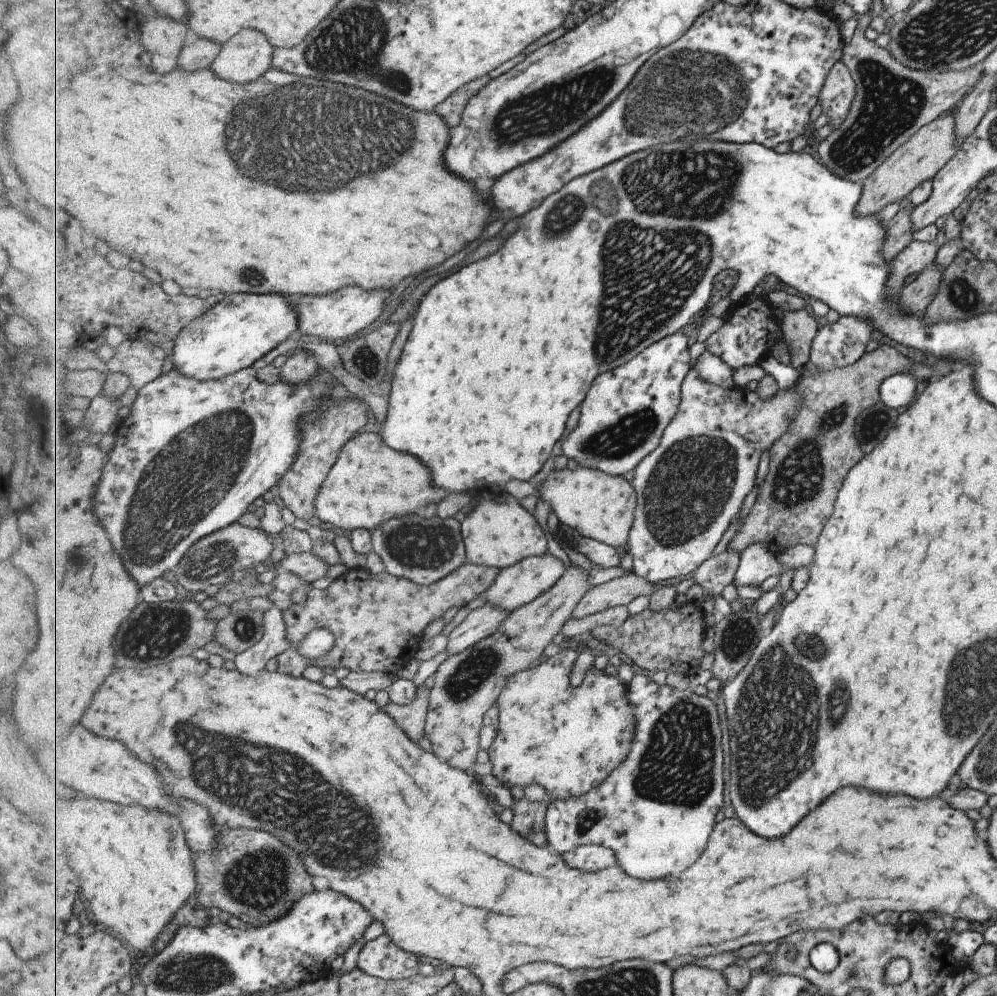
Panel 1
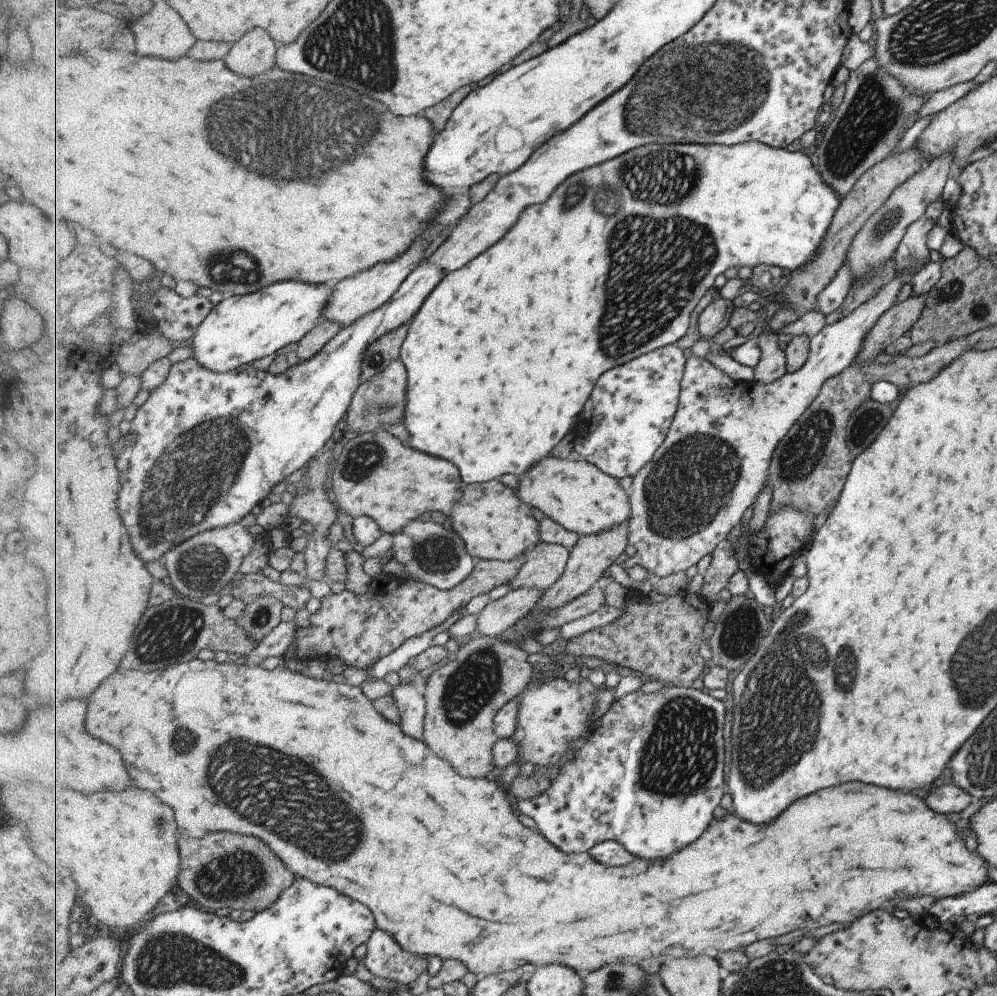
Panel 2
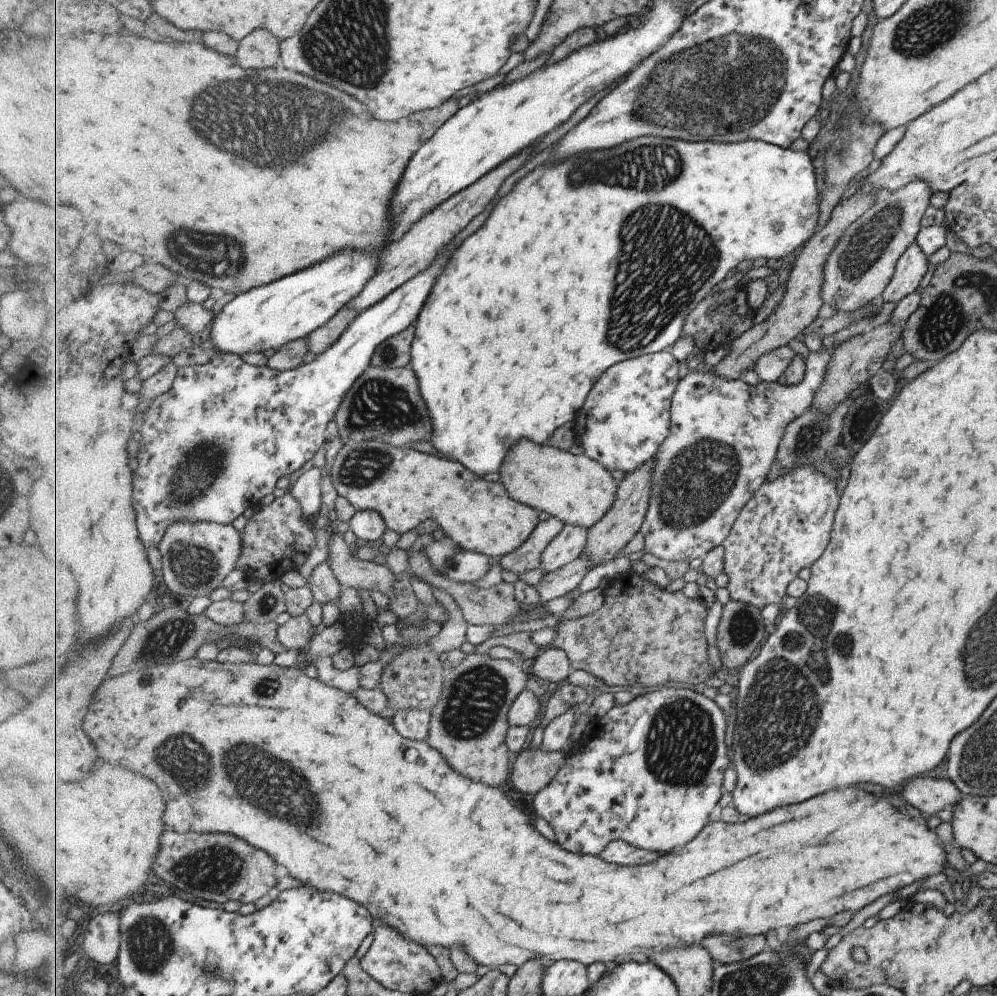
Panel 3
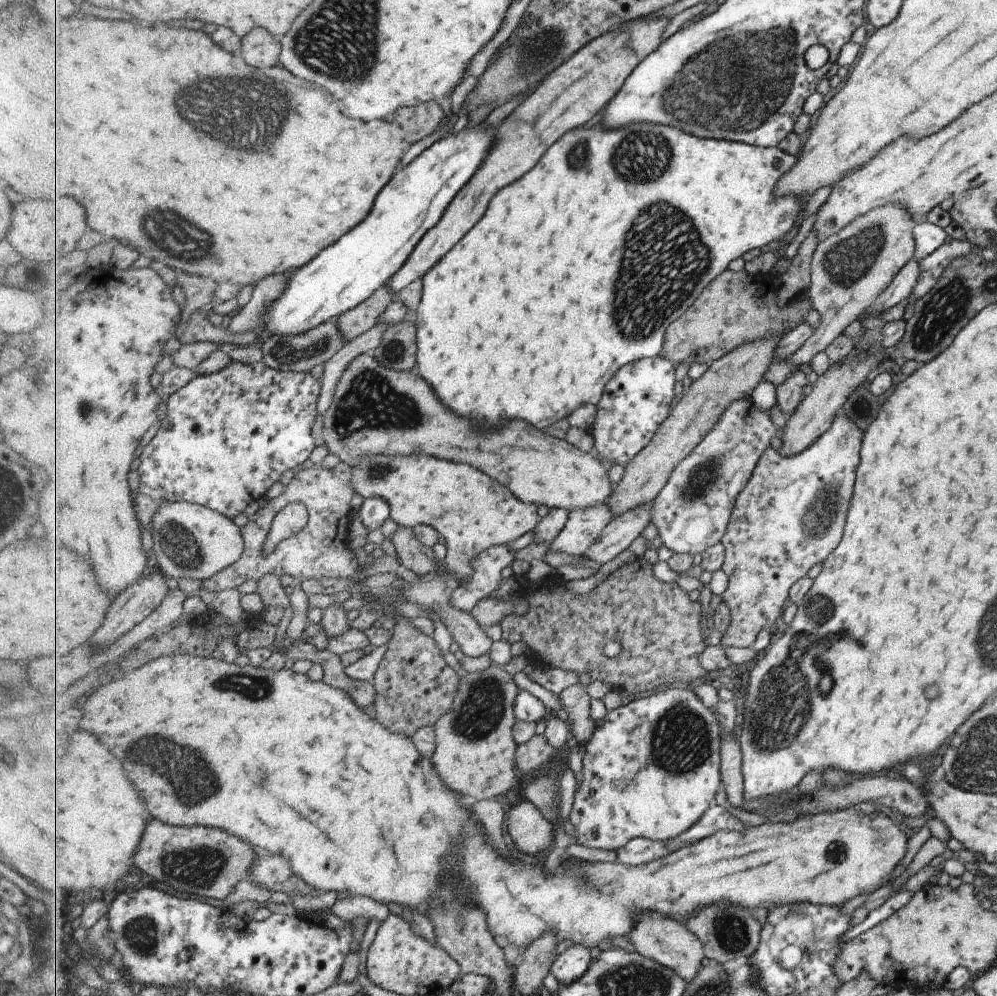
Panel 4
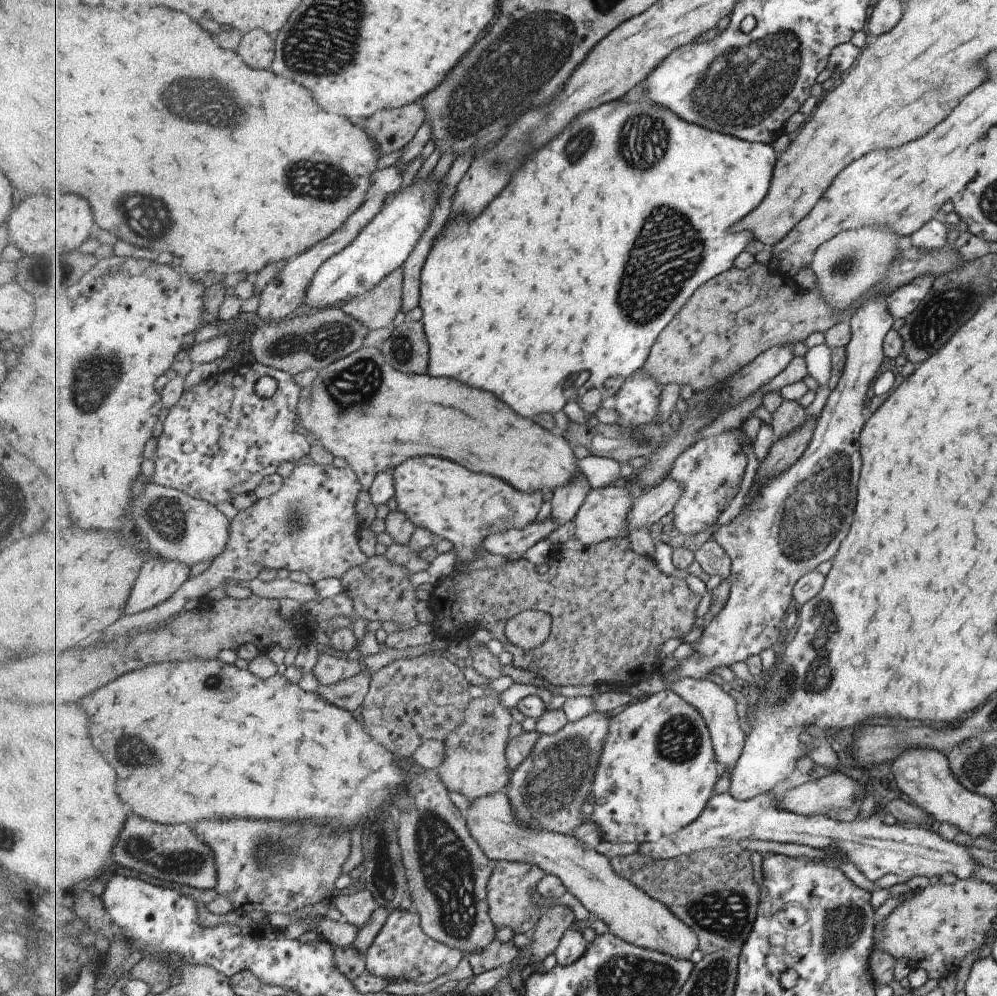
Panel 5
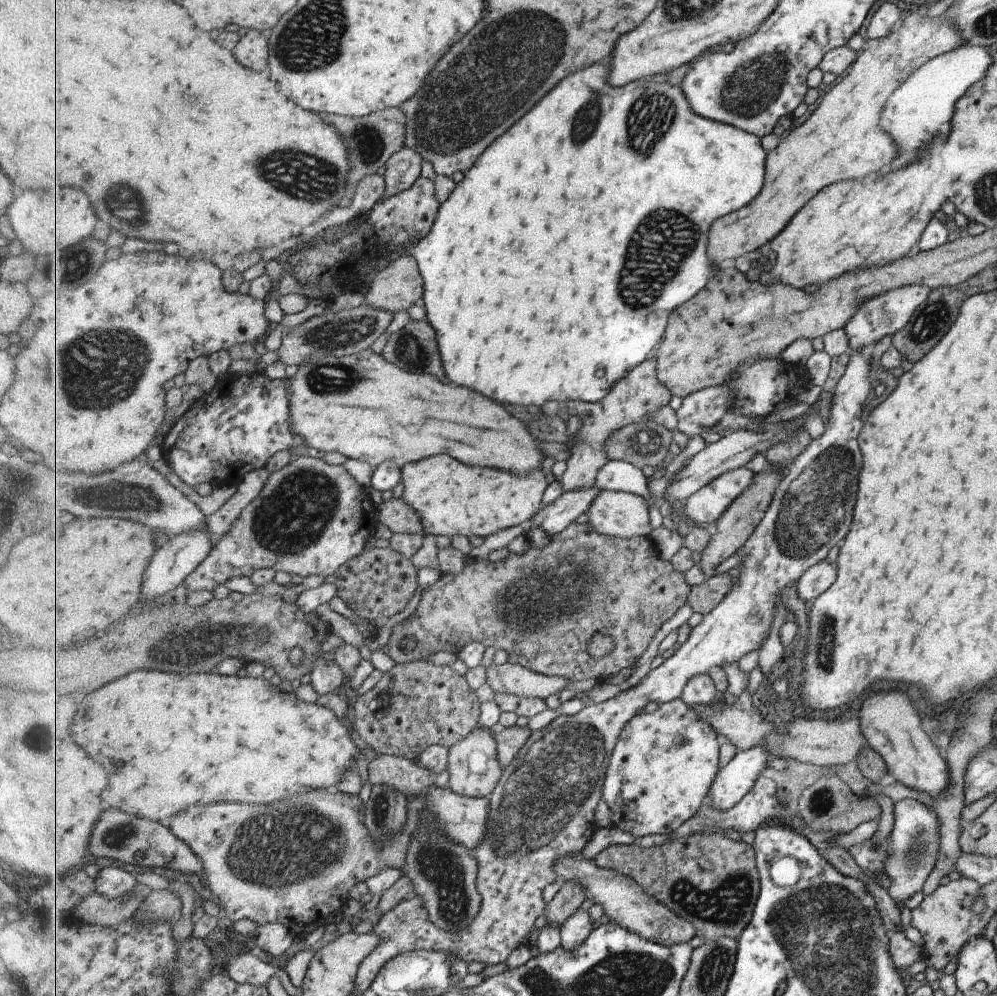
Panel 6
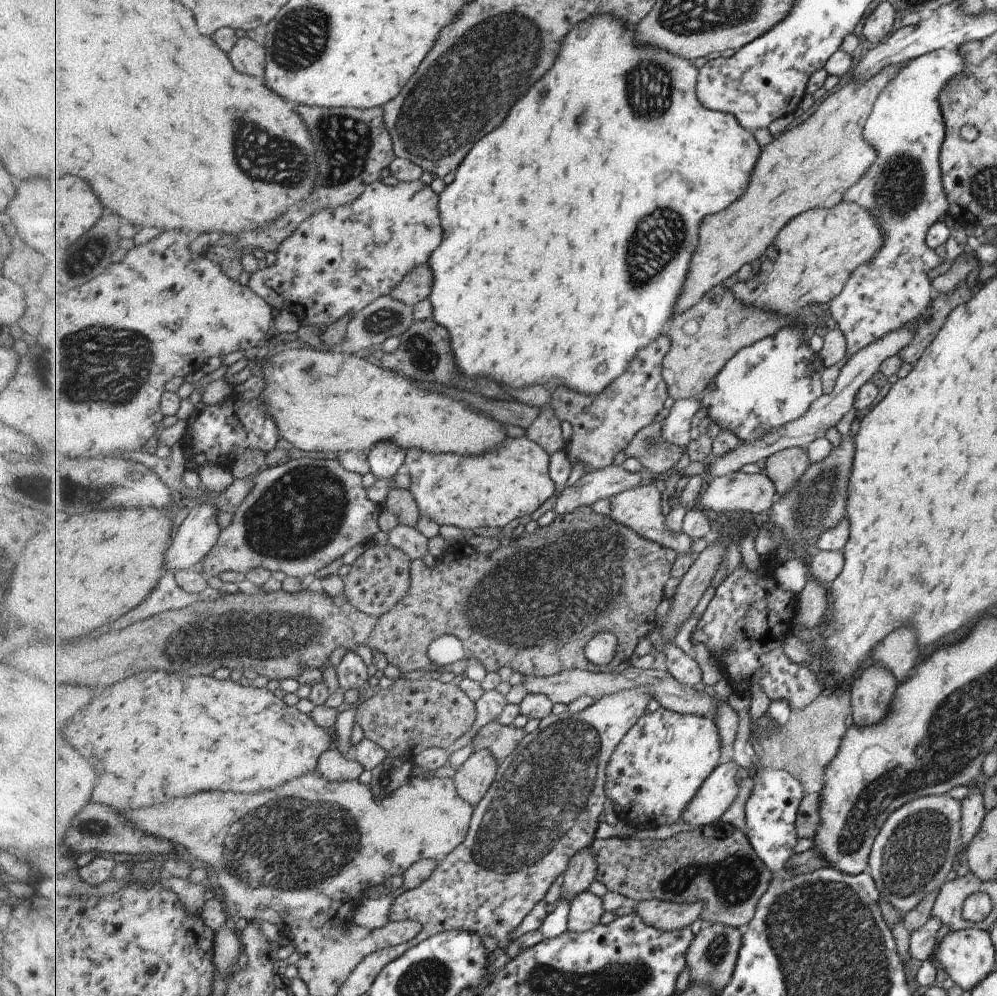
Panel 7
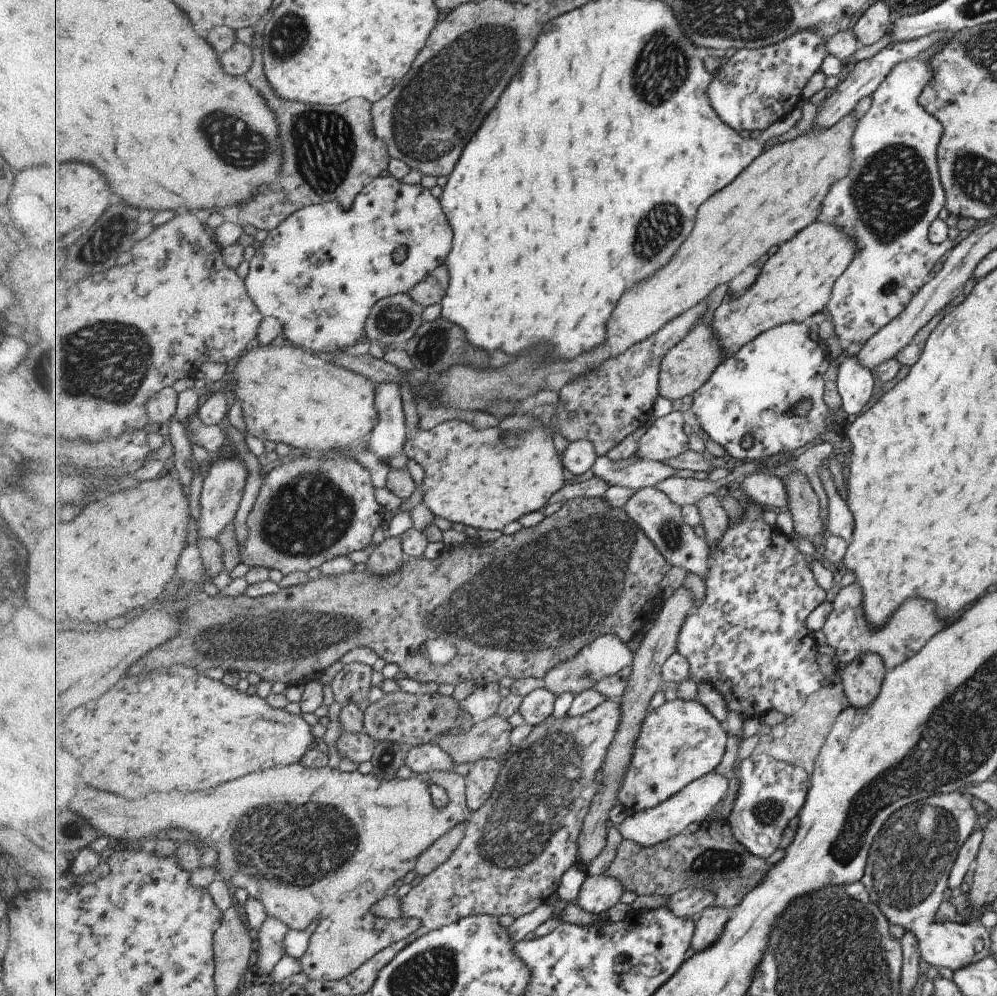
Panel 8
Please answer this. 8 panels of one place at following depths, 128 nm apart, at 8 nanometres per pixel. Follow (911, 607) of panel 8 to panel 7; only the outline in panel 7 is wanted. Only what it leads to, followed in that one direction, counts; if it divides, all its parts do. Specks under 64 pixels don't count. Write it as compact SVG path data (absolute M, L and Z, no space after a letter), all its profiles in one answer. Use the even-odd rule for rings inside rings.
M901 626L887 634L872 648L870 658L889 669L897 682L909 674L911 666L919 658L919 648L915 642L913 626Z

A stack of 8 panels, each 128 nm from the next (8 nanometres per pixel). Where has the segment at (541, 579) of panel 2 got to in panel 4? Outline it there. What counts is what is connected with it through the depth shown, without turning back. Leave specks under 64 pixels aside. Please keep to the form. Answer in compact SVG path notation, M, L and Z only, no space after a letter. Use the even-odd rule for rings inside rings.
M601 502L593 508L575 509L570 512L565 529L550 544L549 551L582 556L612 521L613 512L608 502Z

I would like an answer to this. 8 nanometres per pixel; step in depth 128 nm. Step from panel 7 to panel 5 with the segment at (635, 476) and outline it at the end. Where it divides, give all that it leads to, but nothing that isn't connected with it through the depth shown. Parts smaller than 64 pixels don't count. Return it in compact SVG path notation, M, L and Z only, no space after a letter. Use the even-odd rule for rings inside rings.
M550 514L542 521L533 521L525 528L497 532L496 535L491 534L481 542L481 546L489 553L501 556L507 556L507 554L522 556L529 548L533 548L539 540L553 534L557 528L559 525Z

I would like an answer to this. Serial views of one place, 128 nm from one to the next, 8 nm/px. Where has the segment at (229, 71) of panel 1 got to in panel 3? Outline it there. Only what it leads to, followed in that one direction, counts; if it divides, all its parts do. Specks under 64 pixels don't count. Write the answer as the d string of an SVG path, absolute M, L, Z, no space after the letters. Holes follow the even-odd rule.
M255 30L253 34L249 34L249 38L240 40L237 56L241 58L240 63L245 68L273 68L279 64L281 46L269 30Z

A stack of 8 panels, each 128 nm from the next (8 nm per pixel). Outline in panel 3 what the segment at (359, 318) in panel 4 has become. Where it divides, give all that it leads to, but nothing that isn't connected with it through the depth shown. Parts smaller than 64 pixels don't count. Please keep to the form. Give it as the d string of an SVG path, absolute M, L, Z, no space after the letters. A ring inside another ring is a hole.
M344 308L330 322L309 336L310 348L315 355L323 355L331 346L334 346L340 337L351 327L351 324L365 310Z

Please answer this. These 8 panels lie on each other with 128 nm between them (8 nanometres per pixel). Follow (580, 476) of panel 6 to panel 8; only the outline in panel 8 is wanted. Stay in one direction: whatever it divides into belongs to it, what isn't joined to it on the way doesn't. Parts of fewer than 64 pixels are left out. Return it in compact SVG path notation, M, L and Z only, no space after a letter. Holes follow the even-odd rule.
M701 301L669 322L665 330L632 346L621 357L610 359L587 377L575 379L573 384L565 386L559 392L557 432L569 442L592 440L599 457L621 444L629 434L643 426L653 412L655 400L660 396L659 375L663 357L695 328L701 317L707 314L707 310L709 304Z

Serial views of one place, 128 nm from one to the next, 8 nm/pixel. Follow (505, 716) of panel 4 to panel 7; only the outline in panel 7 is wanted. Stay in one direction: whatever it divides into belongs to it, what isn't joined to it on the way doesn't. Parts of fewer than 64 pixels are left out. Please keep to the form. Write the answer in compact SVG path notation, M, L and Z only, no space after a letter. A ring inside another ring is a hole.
M480 750L458 768L454 778L456 789L468 803L474 807L480 804L483 797L492 788L498 775L499 760L490 750Z

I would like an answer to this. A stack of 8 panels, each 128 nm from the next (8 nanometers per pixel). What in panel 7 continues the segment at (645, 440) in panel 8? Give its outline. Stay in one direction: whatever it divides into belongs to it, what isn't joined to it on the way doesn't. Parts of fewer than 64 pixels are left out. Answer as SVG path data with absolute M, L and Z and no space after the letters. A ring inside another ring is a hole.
M702 398L679 399L662 422L662 435L670 445L686 447L694 440L695 421L703 415Z

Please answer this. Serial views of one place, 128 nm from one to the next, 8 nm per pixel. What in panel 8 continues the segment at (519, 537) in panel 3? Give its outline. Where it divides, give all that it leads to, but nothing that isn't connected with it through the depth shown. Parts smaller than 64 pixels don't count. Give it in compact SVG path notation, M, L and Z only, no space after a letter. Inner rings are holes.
M386 347L382 359L399 368L400 399L402 412L405 414L405 428L407 428L402 452L423 468L423 502L436 516L445 518L451 523L459 522L471 526L476 530L503 530L507 524L523 518L526 514L541 511L551 500L551 496L565 486L565 469L553 438L554 425L548 427L533 414L533 408L529 409L531 412L523 412L525 406L519 406L517 414L501 418L499 426L485 428L485 430L479 430L469 422L457 422L457 420L443 422L433 430L422 430L417 427L419 416L413 400L413 392L408 388L409 380L415 374L415 366L409 354L402 347Z

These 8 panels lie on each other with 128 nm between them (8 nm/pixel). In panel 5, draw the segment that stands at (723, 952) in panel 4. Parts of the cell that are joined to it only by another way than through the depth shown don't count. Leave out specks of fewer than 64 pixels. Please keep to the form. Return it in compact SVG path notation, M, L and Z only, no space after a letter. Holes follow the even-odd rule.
M739 843L718 849L695 851L672 859L654 859L643 853L618 855L611 860L613 868L623 878L641 887L649 896L665 903L683 922L689 922L697 930L700 938L700 950L703 954L716 950L731 949L737 956L748 940L755 926L760 901L760 885L755 882L755 868L751 864L751 851L741 848Z

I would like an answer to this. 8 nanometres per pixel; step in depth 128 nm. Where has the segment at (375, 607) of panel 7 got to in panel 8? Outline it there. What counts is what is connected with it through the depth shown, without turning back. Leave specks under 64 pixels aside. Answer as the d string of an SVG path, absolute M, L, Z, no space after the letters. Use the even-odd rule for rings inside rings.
M402 536L386 537L371 553L366 570L380 575L390 575L408 559L402 547Z

